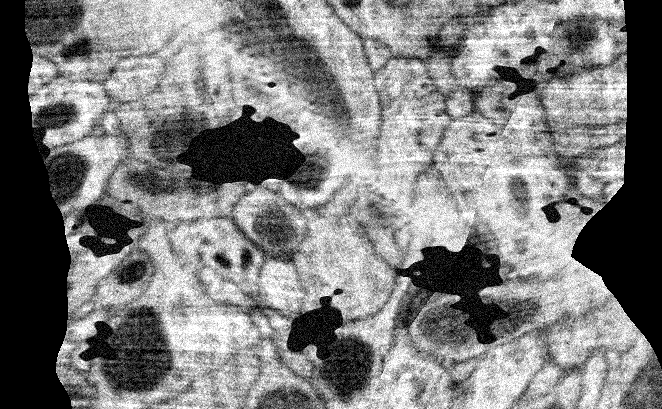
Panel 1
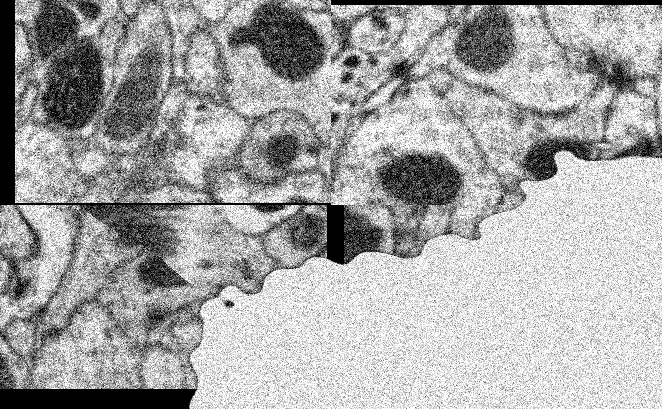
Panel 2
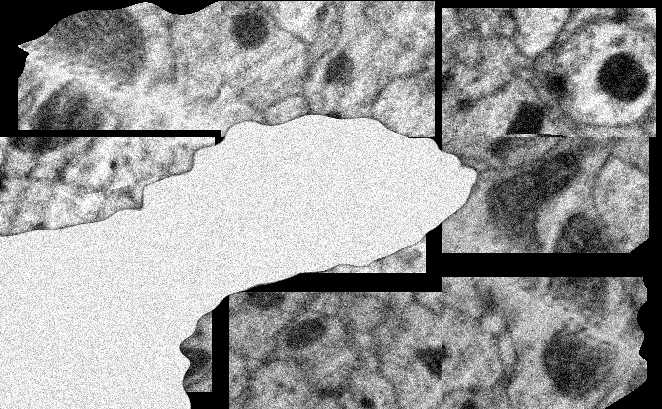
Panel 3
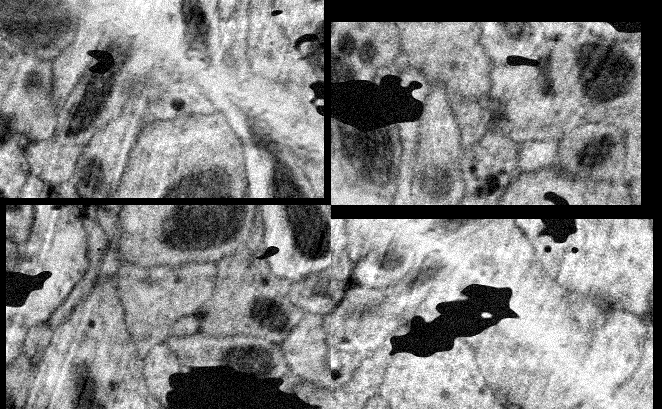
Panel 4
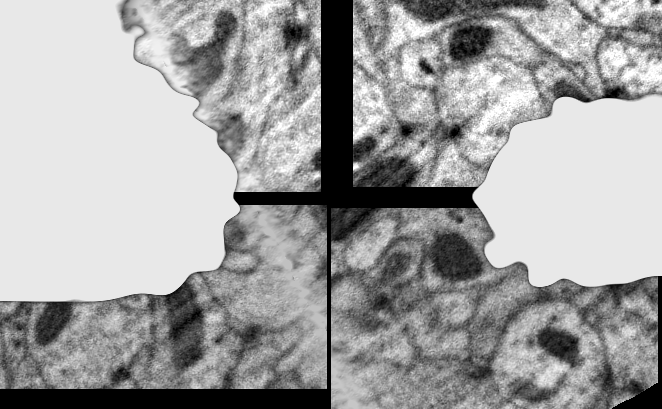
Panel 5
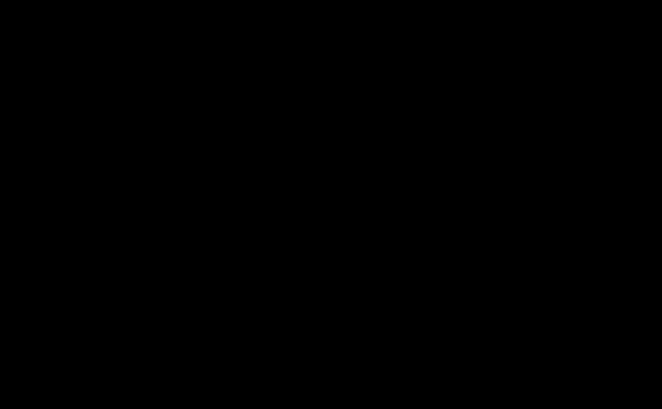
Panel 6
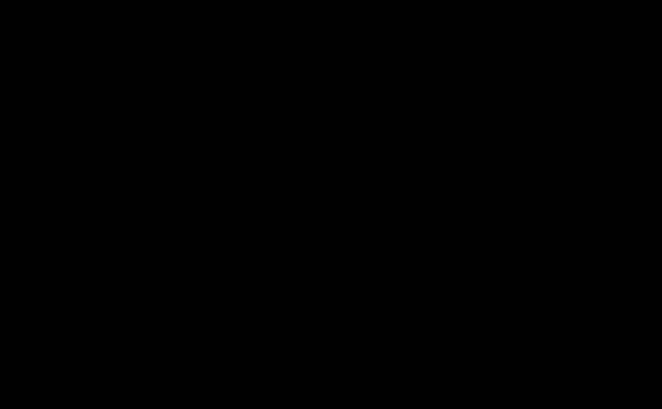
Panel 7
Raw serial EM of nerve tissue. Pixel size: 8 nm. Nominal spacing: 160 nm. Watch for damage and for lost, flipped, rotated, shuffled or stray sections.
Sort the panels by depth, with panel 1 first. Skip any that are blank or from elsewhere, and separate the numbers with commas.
1, 2, 4, 5, 3

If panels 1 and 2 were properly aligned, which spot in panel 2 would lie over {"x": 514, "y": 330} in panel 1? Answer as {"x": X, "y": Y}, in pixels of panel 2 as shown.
{"x": 164, "y": 27}

